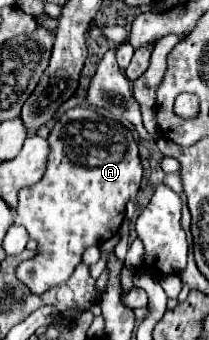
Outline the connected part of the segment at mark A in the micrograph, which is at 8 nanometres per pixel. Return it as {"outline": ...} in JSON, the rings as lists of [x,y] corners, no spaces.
{"outline":[[[88,107],[66,111],[56,121],[48,143],[48,169],[36,185],[20,191],[16,207],[16,225],[26,227],[30,239],[38,241],[38,255],[16,267],[16,279],[36,295],[66,283],[88,247],[102,245],[118,233],[124,207],[138,193],[142,179],[132,131]]]}

